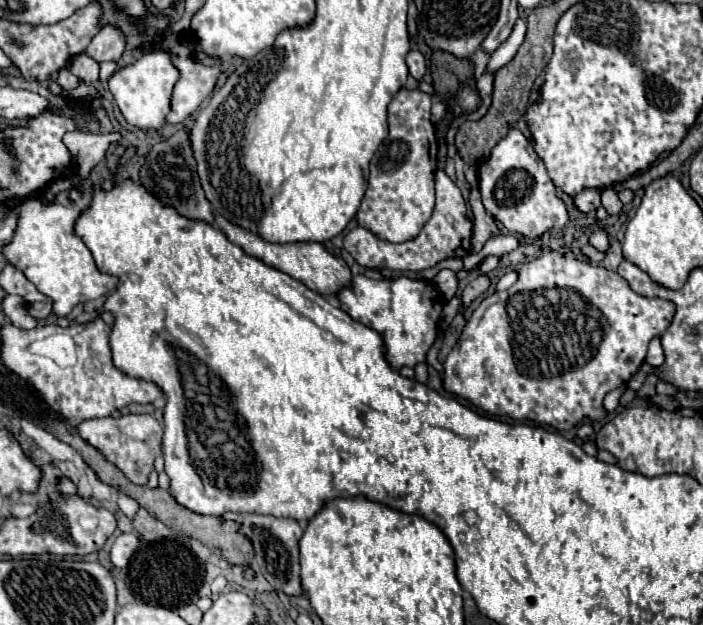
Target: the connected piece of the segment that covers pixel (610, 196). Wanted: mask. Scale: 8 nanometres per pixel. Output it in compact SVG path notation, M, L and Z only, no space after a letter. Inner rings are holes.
M611 187L601 191L601 205L605 207L605 211L607 211L609 215L619 215L621 209L623 209L623 203L619 201L617 193L615 193Z

